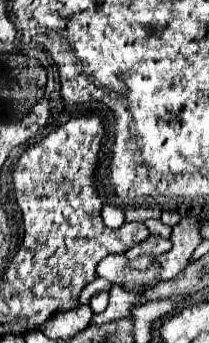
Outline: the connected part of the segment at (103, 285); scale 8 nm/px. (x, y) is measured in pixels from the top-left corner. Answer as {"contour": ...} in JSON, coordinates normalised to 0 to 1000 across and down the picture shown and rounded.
{"contour":[[[464,808],[388,845],[388,857],[378,857],[378,880],[388,880],[388,886],[426,886],[426,869],[440,869],[455,857],[483,851],[522,851],[531,837],[536,825],[526,819]]]}

